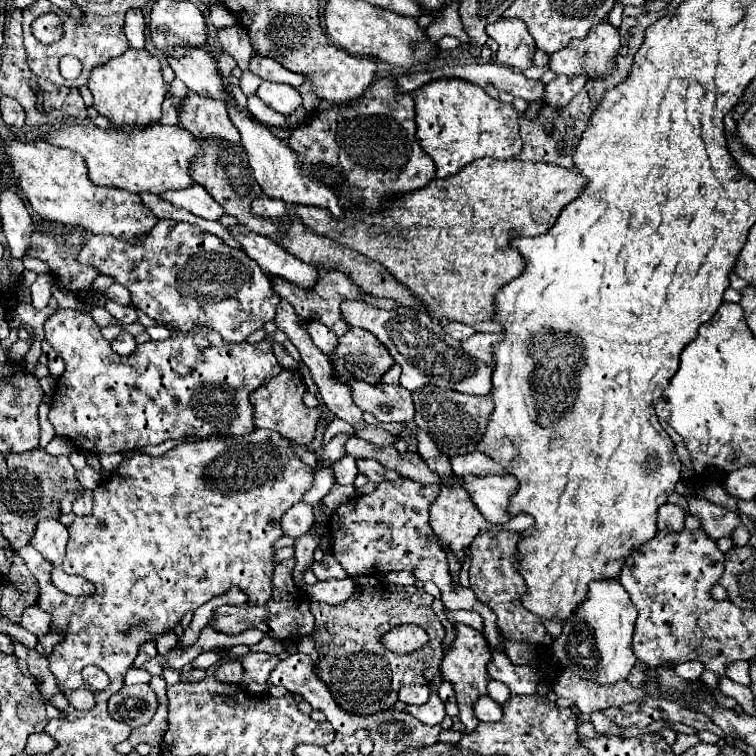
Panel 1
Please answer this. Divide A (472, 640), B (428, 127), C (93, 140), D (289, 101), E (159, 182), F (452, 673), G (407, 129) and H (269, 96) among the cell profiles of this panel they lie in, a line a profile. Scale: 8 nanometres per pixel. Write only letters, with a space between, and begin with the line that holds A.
A F
B
C E
D H
G

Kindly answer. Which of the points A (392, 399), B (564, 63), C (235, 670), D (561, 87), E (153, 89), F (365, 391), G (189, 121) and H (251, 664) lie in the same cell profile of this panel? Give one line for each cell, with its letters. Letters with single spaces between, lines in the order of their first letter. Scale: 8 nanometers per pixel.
A F
B
C
D
E
G
H

